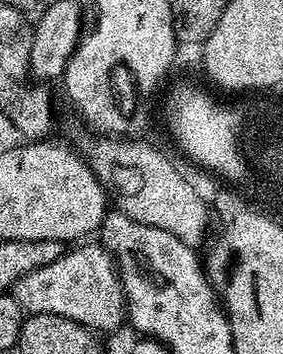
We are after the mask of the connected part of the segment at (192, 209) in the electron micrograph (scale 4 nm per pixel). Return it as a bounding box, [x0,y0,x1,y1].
[89,137,212,249]

